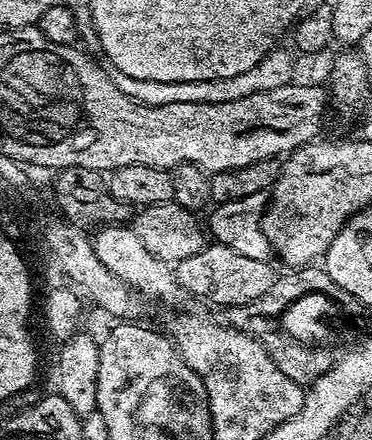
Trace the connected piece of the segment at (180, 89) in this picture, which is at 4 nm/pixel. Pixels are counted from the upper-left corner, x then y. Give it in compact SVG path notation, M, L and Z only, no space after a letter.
M279 50L268 51L265 58L257 61L257 65L253 65L253 69L245 69L245 73L237 73L237 77L221 77L213 81L145 81L137 77L129 77L129 73L121 73L121 69L112 66L106 68L106 73L109 81L113 81L113 85L117 85L121 93L125 93L125 97L144 103L147 107L177 105L177 101L193 101L194 103L241 101L241 97L249 97L249 93L277 89L296 78L295 63L291 60L292 52Z

